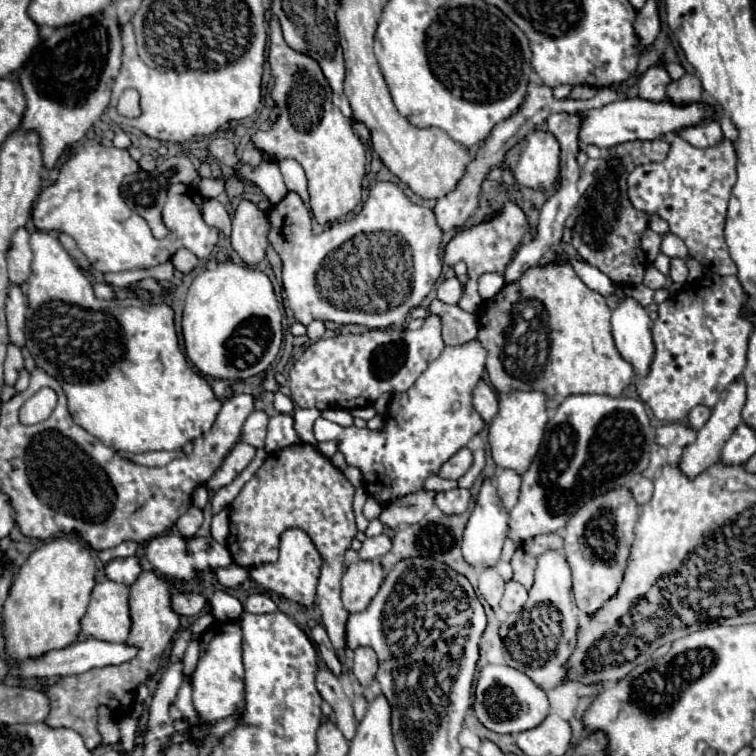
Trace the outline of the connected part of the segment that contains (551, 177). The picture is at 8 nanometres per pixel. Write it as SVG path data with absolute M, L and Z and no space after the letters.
M530 132L508 150L506 166L514 172L518 184L548 192L560 176L560 144L550 132Z

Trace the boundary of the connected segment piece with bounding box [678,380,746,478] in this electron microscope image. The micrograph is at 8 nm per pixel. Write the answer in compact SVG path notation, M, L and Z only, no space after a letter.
M734 380L734 382L722 392L718 404L716 404L714 410L712 410L710 420L698 430L696 442L684 448L684 454L682 454L680 462L678 462L678 466L680 466L680 470L682 470L686 476L694 478L696 474L700 474L702 470L706 470L708 466L712 466L712 464L716 464L716 462L720 460L724 442L732 436L734 428L742 422L742 414L740 414L740 412L742 412L742 404L746 404L746 384L742 384L742 380Z

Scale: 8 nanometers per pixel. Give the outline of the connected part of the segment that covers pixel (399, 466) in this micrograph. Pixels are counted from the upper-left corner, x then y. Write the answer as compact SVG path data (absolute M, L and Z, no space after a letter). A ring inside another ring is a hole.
M478 340L462 346L446 346L440 358L428 366L410 390L394 394L380 430L344 428L326 418L318 418L314 422L314 436L318 442L338 442L338 450L344 454L348 466L360 468L366 490L376 502L396 502L412 492L420 492L424 490L420 482L436 474L484 426L484 420L472 404L472 392L484 374L484 360L486 350Z

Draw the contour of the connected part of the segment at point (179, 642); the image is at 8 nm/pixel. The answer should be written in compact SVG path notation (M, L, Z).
M182 630L180 632L180 636L176 638L176 642L174 642L174 646L172 646L172 652L170 652L170 662L174 664L174 662L178 662L182 656L184 656L184 650L186 650L186 646L188 646L188 642L190 642L190 632L188 630Z

